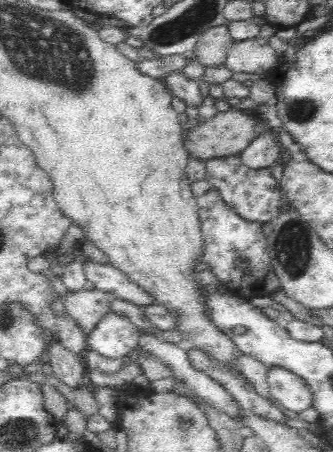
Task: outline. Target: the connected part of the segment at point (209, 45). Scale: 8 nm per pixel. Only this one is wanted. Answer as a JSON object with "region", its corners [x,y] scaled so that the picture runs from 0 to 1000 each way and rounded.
{"region":[[[685,58],[628,60],[601,75],[589,93],[589,104],[580,111],[583,131],[616,148],[670,144],[703,93]]]}

